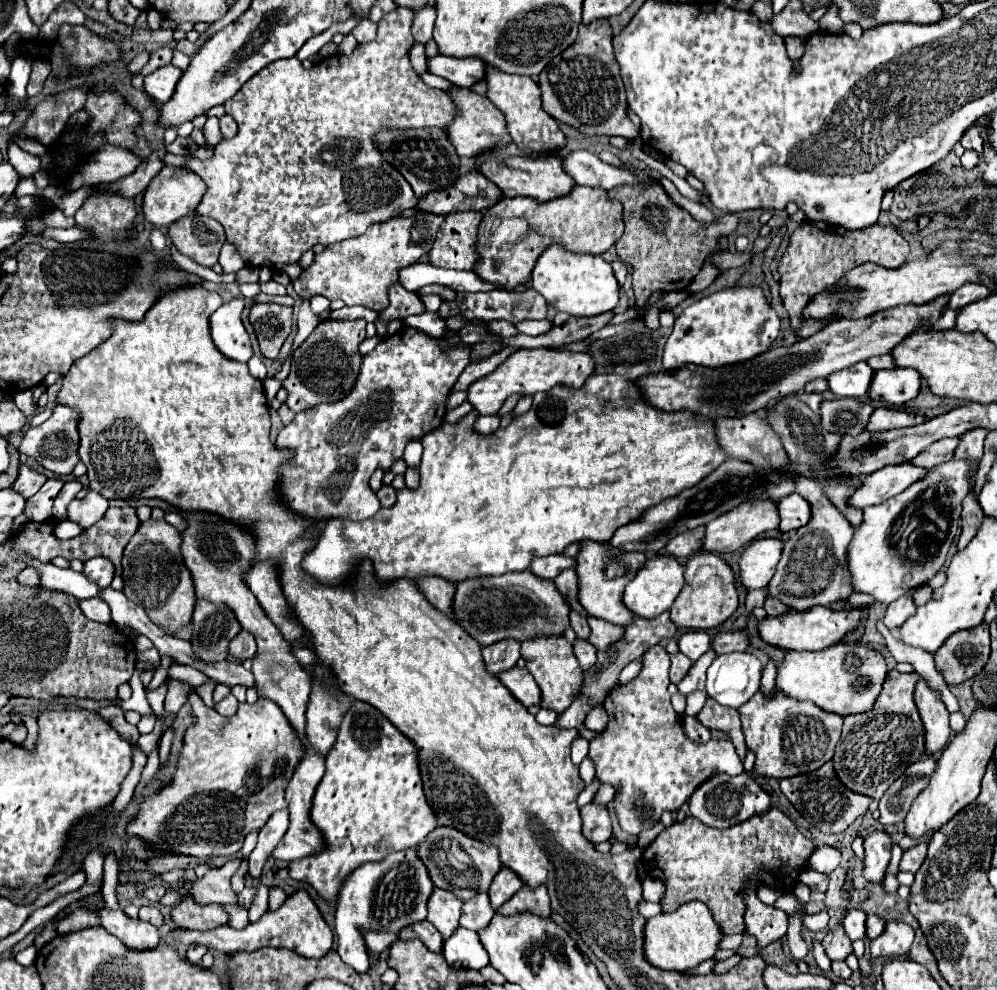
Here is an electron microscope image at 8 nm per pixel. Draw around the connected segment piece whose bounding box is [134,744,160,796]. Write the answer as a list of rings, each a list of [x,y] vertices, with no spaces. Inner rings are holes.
[[[158,744],[157,748],[155,748],[155,752],[153,754],[149,754],[147,763],[142,771],[142,775],[140,778],[140,782],[138,783],[134,796],[139,793],[147,784],[149,780],[153,777],[157,769],[159,768],[159,754],[158,754]]]

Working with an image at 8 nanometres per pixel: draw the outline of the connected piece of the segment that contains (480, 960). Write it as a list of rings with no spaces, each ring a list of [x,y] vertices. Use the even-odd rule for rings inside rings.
[[[457,928],[455,934],[445,940],[443,956],[453,968],[473,968],[481,970],[489,964],[489,956],[479,940],[479,936],[467,928]]]

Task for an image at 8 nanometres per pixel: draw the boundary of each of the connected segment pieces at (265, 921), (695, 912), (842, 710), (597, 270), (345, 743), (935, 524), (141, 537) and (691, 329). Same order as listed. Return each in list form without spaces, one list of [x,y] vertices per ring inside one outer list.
[[[307,890],[293,892],[291,896],[287,896],[287,900],[277,910],[267,910],[257,922],[249,922],[249,926],[243,930],[235,930],[231,926],[219,926],[219,928],[207,930],[207,932],[171,930],[171,936],[175,942],[179,942],[185,948],[189,948],[193,944],[205,944],[207,948],[213,948],[213,950],[219,950],[225,954],[239,952],[239,950],[253,952],[253,950],[263,948],[263,946],[275,946],[275,948],[295,950],[297,954],[307,956],[307,958],[321,958],[333,946],[333,932],[327,926],[327,922],[323,920],[319,908],[315,906],[315,902],[307,894]]]
[[[687,902],[679,910],[669,914],[659,914],[655,918],[649,918],[645,924],[645,956],[651,964],[655,964],[661,970],[679,970],[687,972],[699,966],[703,960],[715,956],[719,950],[719,942],[723,940],[723,932],[713,920],[713,914],[709,908],[699,902]]]
[[[835,644],[819,652],[787,652],[777,668],[777,690],[795,700],[811,700],[825,712],[851,716],[873,708],[881,694],[885,674],[885,658],[875,648],[861,644]]]
[[[557,244],[547,248],[539,256],[529,284],[541,296],[545,296],[549,306],[553,306],[557,312],[567,312],[571,316],[597,316],[613,310],[619,302],[619,282],[609,262],[605,262],[601,256],[567,252],[561,246],[557,248]]]
[[[355,700],[341,720],[337,742],[325,758],[325,774],[313,796],[311,820],[315,822],[317,828],[321,828],[327,848],[311,858],[291,862],[289,866],[291,878],[311,884],[319,892],[319,896],[335,904],[341,882],[351,870],[355,870],[363,862],[381,860],[387,854],[387,848],[393,850],[413,848],[427,836],[427,832],[437,828],[435,814],[429,808],[423,794],[421,774],[419,770],[413,768],[419,768],[417,746],[405,734],[401,734],[393,724],[389,724],[389,720],[371,704]]]
[[[965,460],[939,464],[895,498],[863,510],[863,522],[855,528],[847,548],[853,592],[863,592],[877,602],[891,604],[909,590],[927,584],[941,570],[957,534],[961,502],[969,492],[969,470],[973,466]]]
[[[149,518],[147,522],[141,522],[137,532],[133,534],[133,540],[129,540],[129,544],[125,546],[125,556],[121,560],[125,596],[141,604],[149,620],[153,620],[153,624],[157,624],[161,632],[167,632],[169,636],[173,636],[177,628],[185,628],[185,624],[191,622],[195,606],[191,574],[183,564],[179,544],[181,536],[177,528],[173,528],[165,520]]]
[[[733,286],[709,294],[683,310],[667,338],[663,368],[677,370],[681,364],[725,366],[737,364],[765,352],[779,334],[779,316],[759,286]]]

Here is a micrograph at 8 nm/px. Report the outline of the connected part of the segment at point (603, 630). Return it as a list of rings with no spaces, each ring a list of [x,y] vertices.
[[[589,618],[589,626],[591,626],[589,642],[591,642],[597,650],[611,648],[611,646],[617,644],[617,640],[621,640],[621,636],[623,636],[623,628],[621,628],[621,626],[609,624],[609,622],[599,620],[599,618]]]

